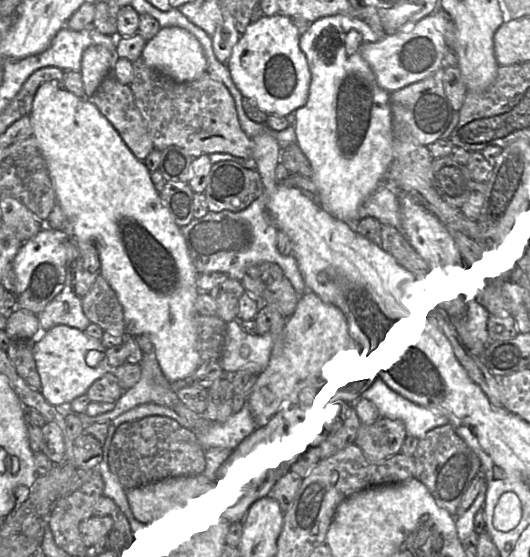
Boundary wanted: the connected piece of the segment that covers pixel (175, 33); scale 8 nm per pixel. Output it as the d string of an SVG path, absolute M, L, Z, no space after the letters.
M164 27L143 48L141 58L146 66L176 82L189 82L200 78L207 70L203 48L197 38L179 27Z

